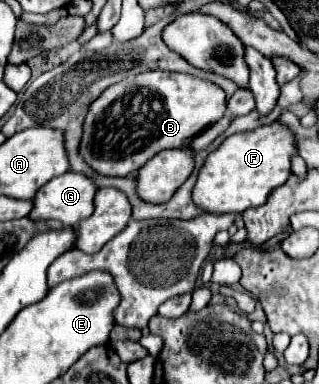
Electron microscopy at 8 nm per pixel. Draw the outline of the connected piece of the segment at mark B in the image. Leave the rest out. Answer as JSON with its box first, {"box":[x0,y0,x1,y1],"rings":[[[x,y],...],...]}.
{"box":[81,72,225,176],"rings":[[[143,72],[109,86],[89,106],[83,122],[81,158],[103,176],[135,176],[161,150],[185,148],[193,136],[225,114],[225,92],[215,84],[173,72]]]}

